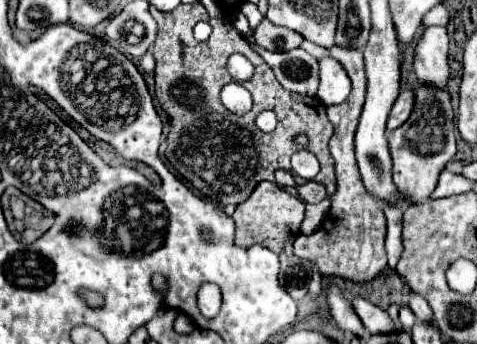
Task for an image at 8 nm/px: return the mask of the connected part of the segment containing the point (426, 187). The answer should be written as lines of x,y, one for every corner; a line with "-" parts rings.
414,85
416,105
410,119
388,135
392,155
392,181
408,205
418,205
432,195
440,171
456,153
454,113
448,91
428,91
428,87

